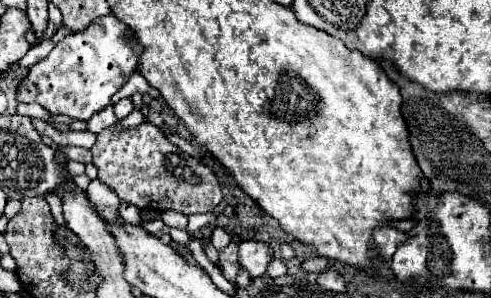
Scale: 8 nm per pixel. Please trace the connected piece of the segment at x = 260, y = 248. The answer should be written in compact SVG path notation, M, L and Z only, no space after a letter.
M247 239L239 247L239 265L243 265L251 277L259 277L267 271L267 265L273 261L275 251L265 241Z

